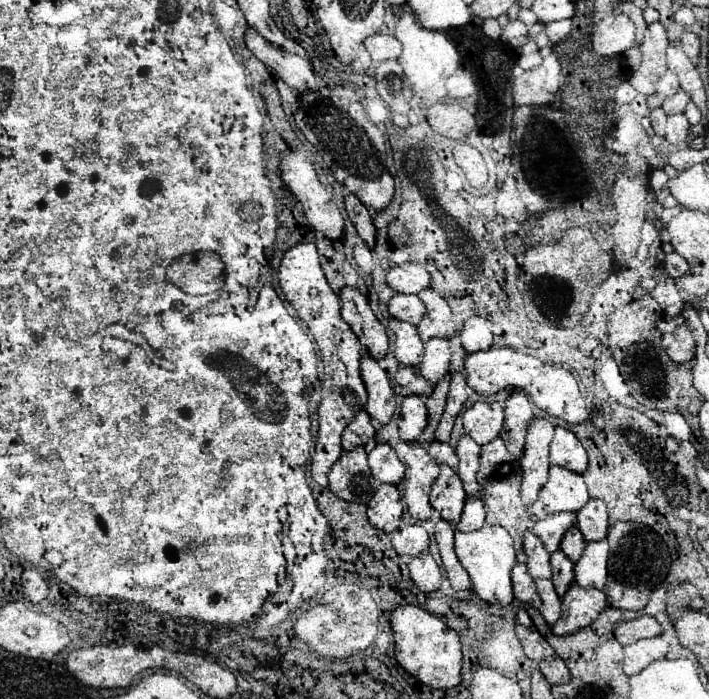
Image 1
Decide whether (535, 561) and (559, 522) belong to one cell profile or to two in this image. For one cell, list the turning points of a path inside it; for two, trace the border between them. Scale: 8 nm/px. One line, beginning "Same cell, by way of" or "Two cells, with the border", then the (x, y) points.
Two cells, with the border (531, 530), (534, 533), (534, 536), (540, 539), (540, 542), (542, 542), (544, 548), (550, 553)

